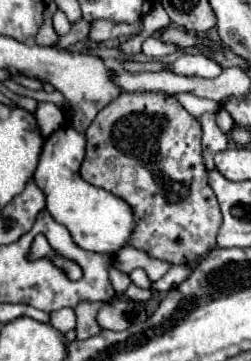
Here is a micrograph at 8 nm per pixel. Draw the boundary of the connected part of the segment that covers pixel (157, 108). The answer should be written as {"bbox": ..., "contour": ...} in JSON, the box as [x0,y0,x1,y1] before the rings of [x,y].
{"bbox":[80,95,222,265],"contour":[[[124,95],[106,105],[86,129],[88,151],[80,167],[82,179],[102,187],[128,201],[136,215],[136,229],[130,245],[148,251],[156,259],[174,265],[196,263],[216,247],[216,235],[222,225],[222,213],[214,191],[208,187],[208,171],[202,161],[202,127],[170,95]]]}

